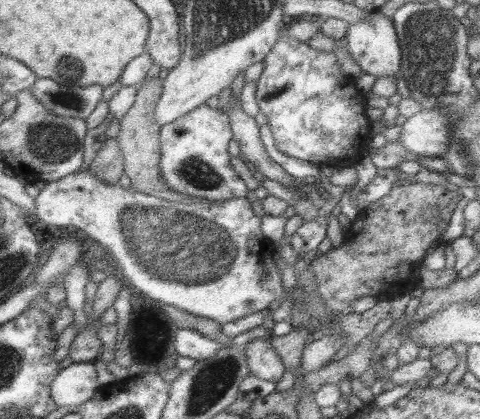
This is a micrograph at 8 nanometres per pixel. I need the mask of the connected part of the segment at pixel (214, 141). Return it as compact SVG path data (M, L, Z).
M205 104L200 105L200 107L194 108L191 112L188 112L185 116L182 116L178 118L177 120L174 120L173 122L170 122L168 124L163 124L160 127L159 132L159 145L160 145L160 162L159 162L159 171L161 174L161 177L163 178L163 181L174 191L179 192L183 195L188 196L197 196L202 197L206 200L230 200L233 198L240 198L241 196L246 197L248 194L248 190L246 189L246 185L244 185L244 182L242 179L238 177L234 169L232 169L232 166L230 165L230 155L228 154L228 151L226 151L226 148L228 148L228 140L233 138L233 134L231 131L231 124L228 120L228 116L226 114L222 114L222 112L214 109L210 109Z

